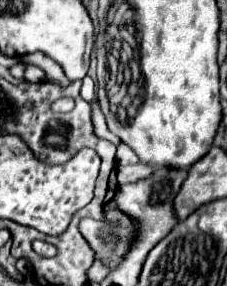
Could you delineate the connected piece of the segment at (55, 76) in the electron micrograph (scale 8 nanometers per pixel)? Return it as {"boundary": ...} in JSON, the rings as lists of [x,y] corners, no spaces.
{"boundary":[[[34,52],[34,54],[28,54],[28,56],[22,56],[24,60],[30,60],[32,64],[36,64],[36,66],[40,66],[44,72],[46,72],[46,80],[48,82],[52,82],[52,84],[58,84],[58,86],[64,86],[64,80],[68,80],[66,76],[64,76],[64,72],[62,72],[62,68],[52,60],[52,58],[48,58],[46,54],[42,54],[42,52]]]}

